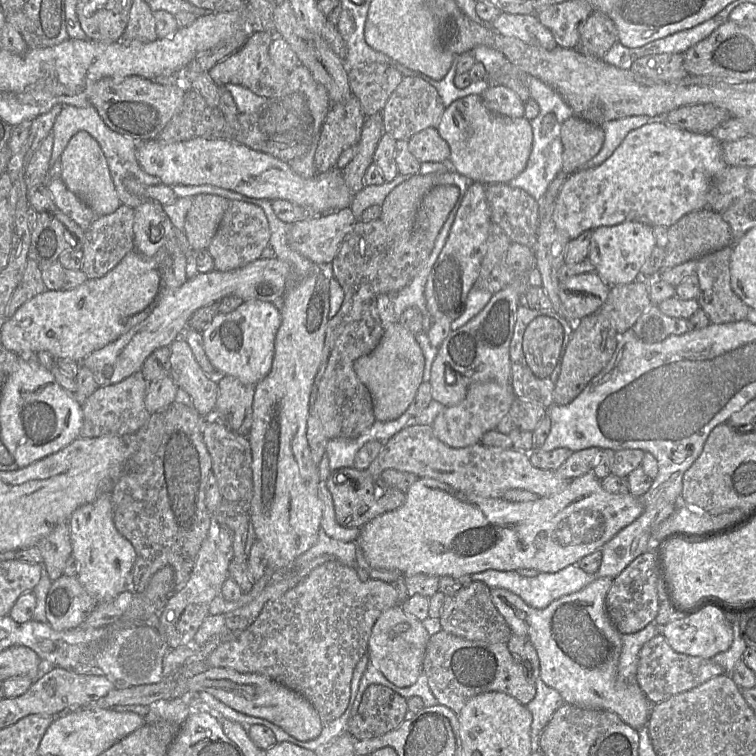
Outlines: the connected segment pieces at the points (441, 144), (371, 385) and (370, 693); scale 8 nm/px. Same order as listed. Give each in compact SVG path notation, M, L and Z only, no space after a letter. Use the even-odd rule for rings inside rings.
M429 127L409 140L409 151L420 162L448 163L451 150L449 144L441 137L437 128Z
M399 321L384 329L377 347L368 355L356 359L353 369L371 394L375 419L396 420L405 413L423 382L424 355L414 334Z
M370 684L357 713L348 720L347 733L356 740L376 738L398 728L407 715L405 698L386 686Z

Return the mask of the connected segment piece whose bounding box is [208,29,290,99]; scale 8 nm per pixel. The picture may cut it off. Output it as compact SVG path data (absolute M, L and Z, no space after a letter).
M253 31L238 51L208 71L213 82L220 87L226 84L241 85L266 99L278 95L285 88L290 72L277 67L270 59L269 48L275 36L271 31Z

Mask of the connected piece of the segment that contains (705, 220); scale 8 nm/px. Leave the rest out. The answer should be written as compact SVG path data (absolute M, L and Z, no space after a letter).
M705 208L684 215L674 225L668 228L668 244L661 270L671 269L690 260L696 260L711 252L732 245L732 229L723 219L720 212Z

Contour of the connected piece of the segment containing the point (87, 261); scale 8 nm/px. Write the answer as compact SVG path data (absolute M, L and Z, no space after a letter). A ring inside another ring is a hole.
M120 205L111 214L96 217L85 231L81 270L88 279L101 278L112 270L129 252L135 250L133 239L134 210Z

